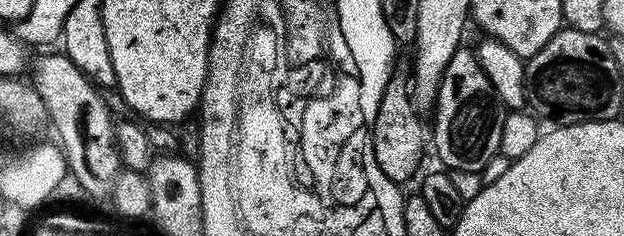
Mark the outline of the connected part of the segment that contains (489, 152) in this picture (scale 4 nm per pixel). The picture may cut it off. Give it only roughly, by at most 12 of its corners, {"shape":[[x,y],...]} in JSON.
{"shape":[[474,48],[449,59],[435,153],[479,175],[499,153],[505,106]]}

